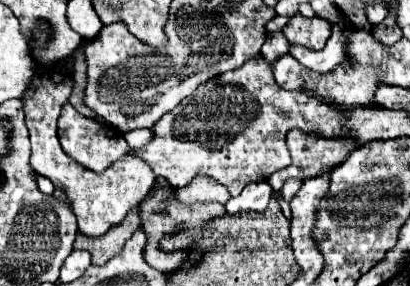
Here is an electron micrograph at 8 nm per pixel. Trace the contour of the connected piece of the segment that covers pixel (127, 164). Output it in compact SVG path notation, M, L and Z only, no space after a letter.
M37 63L31 87L21 97L25 103L25 123L27 123L29 139L31 139L31 167L37 173L49 177L55 187L65 191L71 203L71 209L77 217L79 233L85 237L99 237L99 235L105 235L111 227L119 225L123 217L145 199L145 195L151 191L157 177L143 159L133 155L125 155L103 173L93 173L83 169L79 163L67 157L65 151L61 151L61 145L57 139L57 117L73 91L73 81L67 79L65 83L55 85L51 81L53 69L55 65L45 67Z

